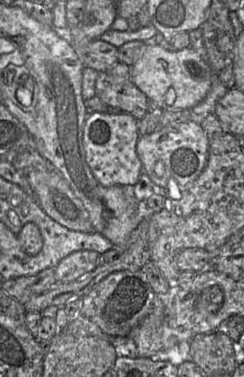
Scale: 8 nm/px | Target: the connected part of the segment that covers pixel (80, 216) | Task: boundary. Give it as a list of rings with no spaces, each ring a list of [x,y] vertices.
[[[58,170],[33,172],[31,194],[45,213],[60,225],[80,232],[96,232],[82,201]]]

